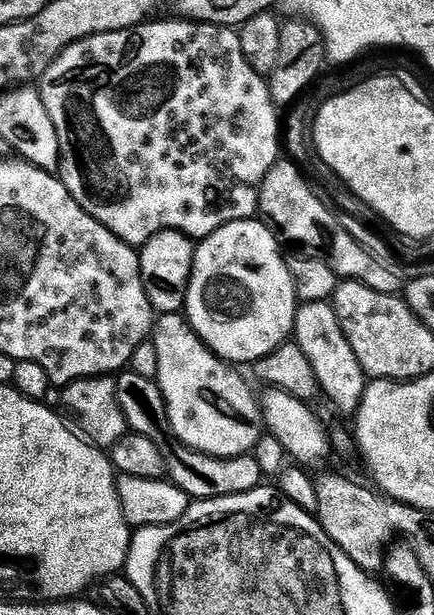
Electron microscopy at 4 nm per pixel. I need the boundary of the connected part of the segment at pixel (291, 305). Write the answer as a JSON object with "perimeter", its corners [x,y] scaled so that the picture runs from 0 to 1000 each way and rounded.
{"perimeter":[[[608,359],[528,361],[482,387],[465,387],[445,408],[445,441],[426,483],[431,522],[475,563],[530,592],[588,592],[634,566],[668,554],[684,512],[687,488],[671,455],[659,415],[647,415],[650,395]]]}

